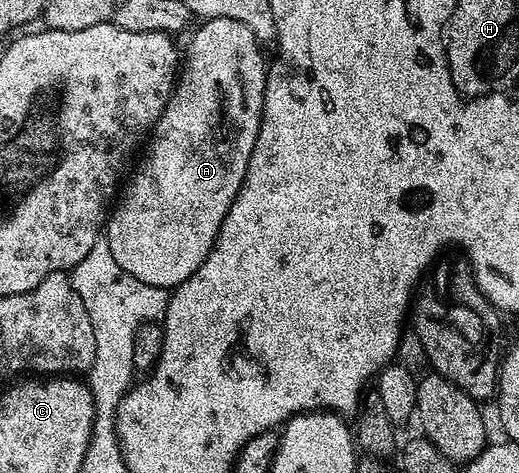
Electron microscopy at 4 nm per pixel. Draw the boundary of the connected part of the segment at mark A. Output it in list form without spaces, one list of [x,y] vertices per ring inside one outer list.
[[[213,18],[204,20],[200,25],[202,26],[189,45],[186,59],[184,56],[183,62],[180,64],[179,78],[173,88],[173,94],[170,95],[159,121],[151,128],[151,138],[148,140],[148,143],[150,142],[149,152],[146,153],[145,160],[138,165],[137,172],[130,177],[129,184],[126,185],[125,192],[122,193],[121,200],[117,203],[117,208],[114,211],[112,208],[107,219],[107,238],[111,245],[111,257],[115,257],[115,261],[119,261],[119,265],[123,269],[127,269],[127,273],[131,273],[131,277],[139,277],[139,281],[143,281],[147,285],[166,289],[178,287],[183,281],[187,281],[191,277],[191,273],[195,273],[195,269],[199,269],[199,265],[212,251],[223,217],[231,209],[245,180],[249,158],[259,133],[263,97],[265,96],[267,59],[261,55],[262,48],[248,25],[235,21],[233,18]]]

